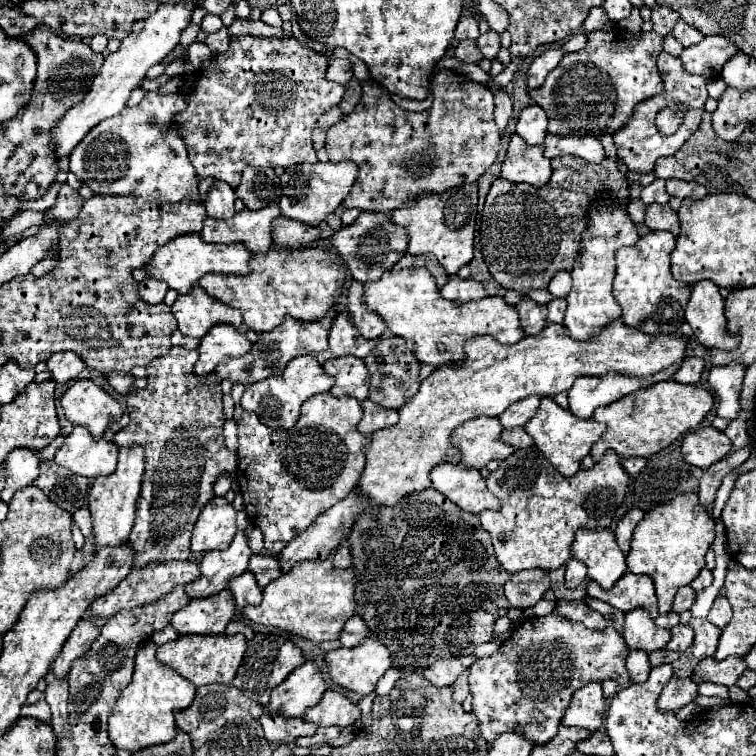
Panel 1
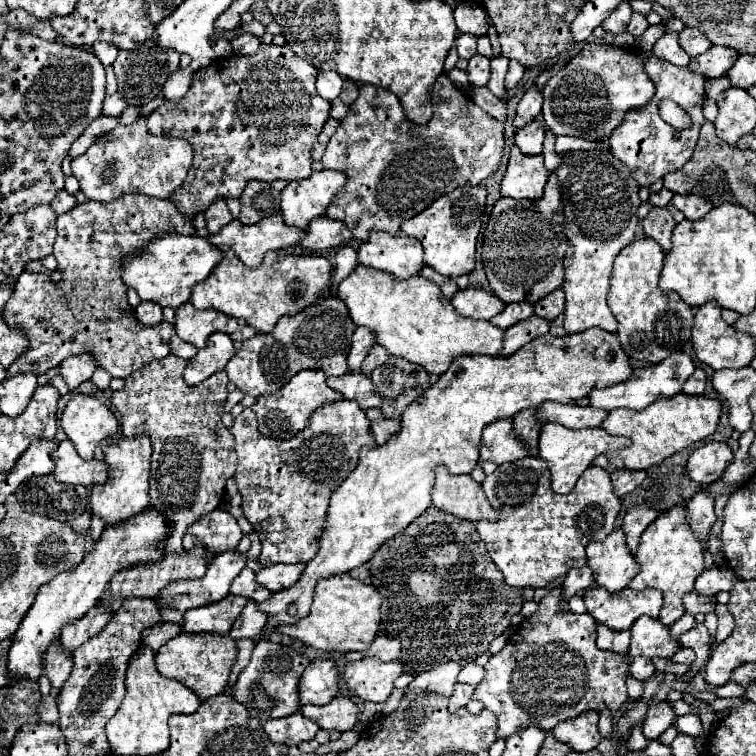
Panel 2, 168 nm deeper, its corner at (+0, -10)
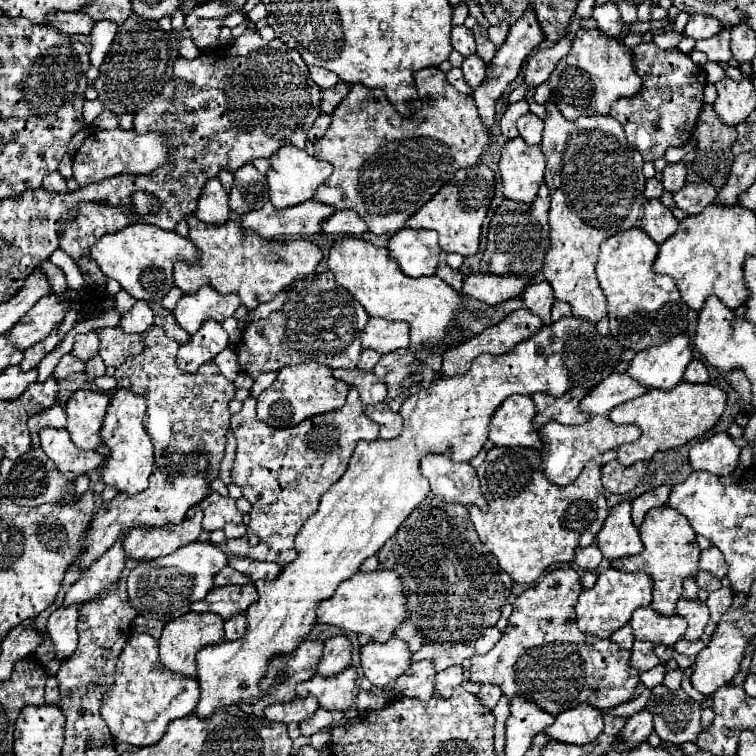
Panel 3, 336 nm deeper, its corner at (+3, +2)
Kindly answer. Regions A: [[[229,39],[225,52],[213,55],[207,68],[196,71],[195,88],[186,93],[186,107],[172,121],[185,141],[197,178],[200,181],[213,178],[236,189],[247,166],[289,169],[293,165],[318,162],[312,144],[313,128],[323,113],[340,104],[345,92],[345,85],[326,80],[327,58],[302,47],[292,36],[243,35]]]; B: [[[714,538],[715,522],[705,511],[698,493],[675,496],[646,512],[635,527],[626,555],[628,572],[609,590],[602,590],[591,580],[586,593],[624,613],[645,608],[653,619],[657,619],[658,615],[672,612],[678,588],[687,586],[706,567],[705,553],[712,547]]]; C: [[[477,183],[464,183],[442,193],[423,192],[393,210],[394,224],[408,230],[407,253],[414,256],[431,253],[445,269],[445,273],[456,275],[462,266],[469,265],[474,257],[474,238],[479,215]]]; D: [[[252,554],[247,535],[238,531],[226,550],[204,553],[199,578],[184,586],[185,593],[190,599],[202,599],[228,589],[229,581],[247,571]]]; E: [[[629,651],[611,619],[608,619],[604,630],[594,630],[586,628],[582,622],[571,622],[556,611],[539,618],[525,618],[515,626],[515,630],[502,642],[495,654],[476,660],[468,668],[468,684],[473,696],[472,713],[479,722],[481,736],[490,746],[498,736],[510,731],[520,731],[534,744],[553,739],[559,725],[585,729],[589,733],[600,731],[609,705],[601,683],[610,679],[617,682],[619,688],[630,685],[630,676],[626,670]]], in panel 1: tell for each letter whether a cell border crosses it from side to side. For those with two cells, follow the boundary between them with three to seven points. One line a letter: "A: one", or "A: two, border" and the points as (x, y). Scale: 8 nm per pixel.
A: one
B: two, border (628, 571), (638, 574), (644, 573), (652, 579), (657, 599), (658, 614)
C: one
D: one
E: two, border (600, 683), (598, 681), (590, 681), (572, 696), (564, 714), (559, 720), (560, 724)

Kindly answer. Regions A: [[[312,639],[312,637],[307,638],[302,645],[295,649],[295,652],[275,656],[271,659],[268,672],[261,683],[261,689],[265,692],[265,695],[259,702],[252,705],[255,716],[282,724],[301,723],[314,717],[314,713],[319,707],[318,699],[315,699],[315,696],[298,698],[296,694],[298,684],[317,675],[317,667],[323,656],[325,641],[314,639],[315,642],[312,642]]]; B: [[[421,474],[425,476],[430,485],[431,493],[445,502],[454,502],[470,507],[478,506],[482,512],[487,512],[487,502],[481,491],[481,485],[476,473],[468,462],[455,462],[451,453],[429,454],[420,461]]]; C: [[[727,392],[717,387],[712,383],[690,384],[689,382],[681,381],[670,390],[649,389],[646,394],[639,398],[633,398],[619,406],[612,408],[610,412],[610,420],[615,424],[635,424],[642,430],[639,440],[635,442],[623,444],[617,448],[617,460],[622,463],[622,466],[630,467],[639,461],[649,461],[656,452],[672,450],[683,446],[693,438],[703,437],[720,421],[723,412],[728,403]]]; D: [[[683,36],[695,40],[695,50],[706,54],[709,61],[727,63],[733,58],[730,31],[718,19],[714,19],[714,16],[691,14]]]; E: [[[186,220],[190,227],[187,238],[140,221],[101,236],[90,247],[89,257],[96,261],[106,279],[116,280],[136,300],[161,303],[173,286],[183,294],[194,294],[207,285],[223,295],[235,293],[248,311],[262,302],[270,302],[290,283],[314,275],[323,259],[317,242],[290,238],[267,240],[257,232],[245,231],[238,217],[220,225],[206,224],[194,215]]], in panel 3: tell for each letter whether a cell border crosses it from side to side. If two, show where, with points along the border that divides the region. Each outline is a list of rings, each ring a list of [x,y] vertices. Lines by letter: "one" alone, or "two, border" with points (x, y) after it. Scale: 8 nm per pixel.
A: two, border (297, 698), (285, 702), (271, 703), (263, 711), (265, 719)
B: one
C: one
D: two, border (724, 28), (710, 37), (696, 41)
E: two, border (187, 237), (198, 250), (199, 257), (191, 263), (177, 261), (173, 265), (175, 285)

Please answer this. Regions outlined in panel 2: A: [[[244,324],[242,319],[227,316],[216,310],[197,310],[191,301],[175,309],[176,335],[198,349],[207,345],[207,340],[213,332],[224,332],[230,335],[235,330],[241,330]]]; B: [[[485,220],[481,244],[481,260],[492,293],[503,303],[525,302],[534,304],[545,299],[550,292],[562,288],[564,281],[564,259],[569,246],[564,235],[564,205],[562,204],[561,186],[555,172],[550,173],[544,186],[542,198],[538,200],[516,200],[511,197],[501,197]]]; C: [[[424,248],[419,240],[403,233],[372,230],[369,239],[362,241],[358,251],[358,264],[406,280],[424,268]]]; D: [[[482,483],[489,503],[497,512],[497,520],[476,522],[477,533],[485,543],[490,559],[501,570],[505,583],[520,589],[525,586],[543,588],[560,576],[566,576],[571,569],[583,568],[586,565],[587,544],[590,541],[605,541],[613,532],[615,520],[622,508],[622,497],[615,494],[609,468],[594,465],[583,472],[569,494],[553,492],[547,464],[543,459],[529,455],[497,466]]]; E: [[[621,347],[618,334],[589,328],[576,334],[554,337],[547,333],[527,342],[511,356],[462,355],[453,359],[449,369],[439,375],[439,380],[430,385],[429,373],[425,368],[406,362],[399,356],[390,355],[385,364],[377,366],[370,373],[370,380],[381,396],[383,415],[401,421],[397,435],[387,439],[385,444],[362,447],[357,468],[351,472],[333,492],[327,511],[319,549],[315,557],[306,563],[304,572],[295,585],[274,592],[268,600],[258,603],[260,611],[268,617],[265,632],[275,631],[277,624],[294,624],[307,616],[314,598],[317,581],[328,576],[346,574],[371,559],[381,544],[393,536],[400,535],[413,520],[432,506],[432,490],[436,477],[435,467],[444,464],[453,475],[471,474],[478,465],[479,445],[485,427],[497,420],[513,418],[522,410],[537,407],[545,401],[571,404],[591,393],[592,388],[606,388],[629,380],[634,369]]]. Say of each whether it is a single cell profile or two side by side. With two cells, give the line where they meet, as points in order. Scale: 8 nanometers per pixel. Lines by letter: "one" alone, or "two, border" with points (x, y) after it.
A: one
B: one
C: one
D: one
E: two, border (430, 386), (402, 412), (400, 419)

